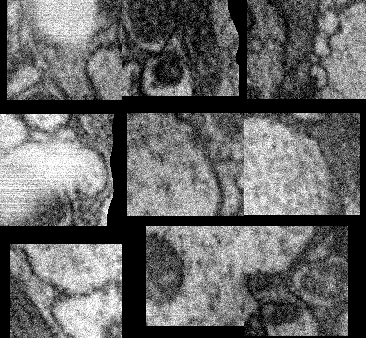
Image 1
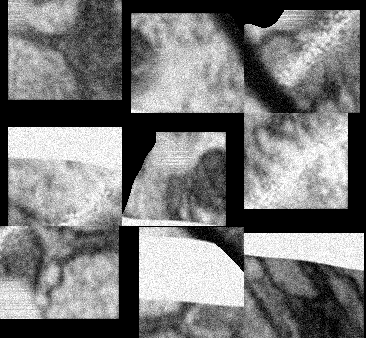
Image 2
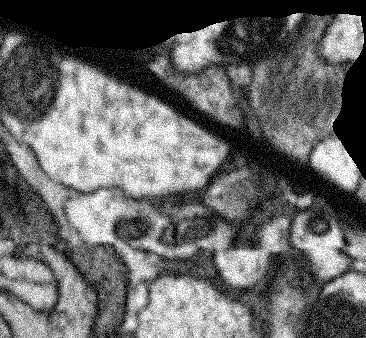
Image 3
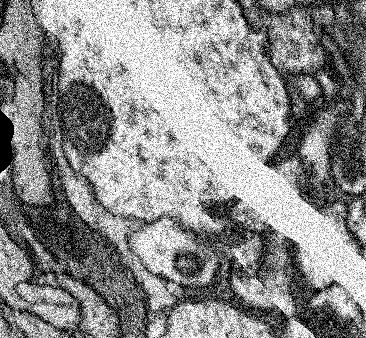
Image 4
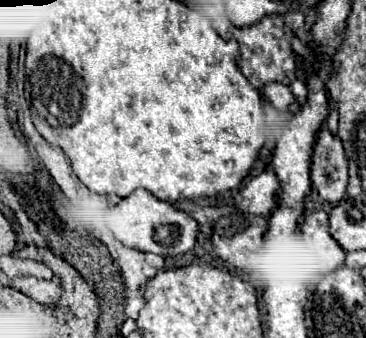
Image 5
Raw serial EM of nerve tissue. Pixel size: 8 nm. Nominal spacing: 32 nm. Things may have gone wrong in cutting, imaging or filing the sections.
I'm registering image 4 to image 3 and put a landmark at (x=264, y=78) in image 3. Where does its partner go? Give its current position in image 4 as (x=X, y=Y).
(x=345, y=18)

